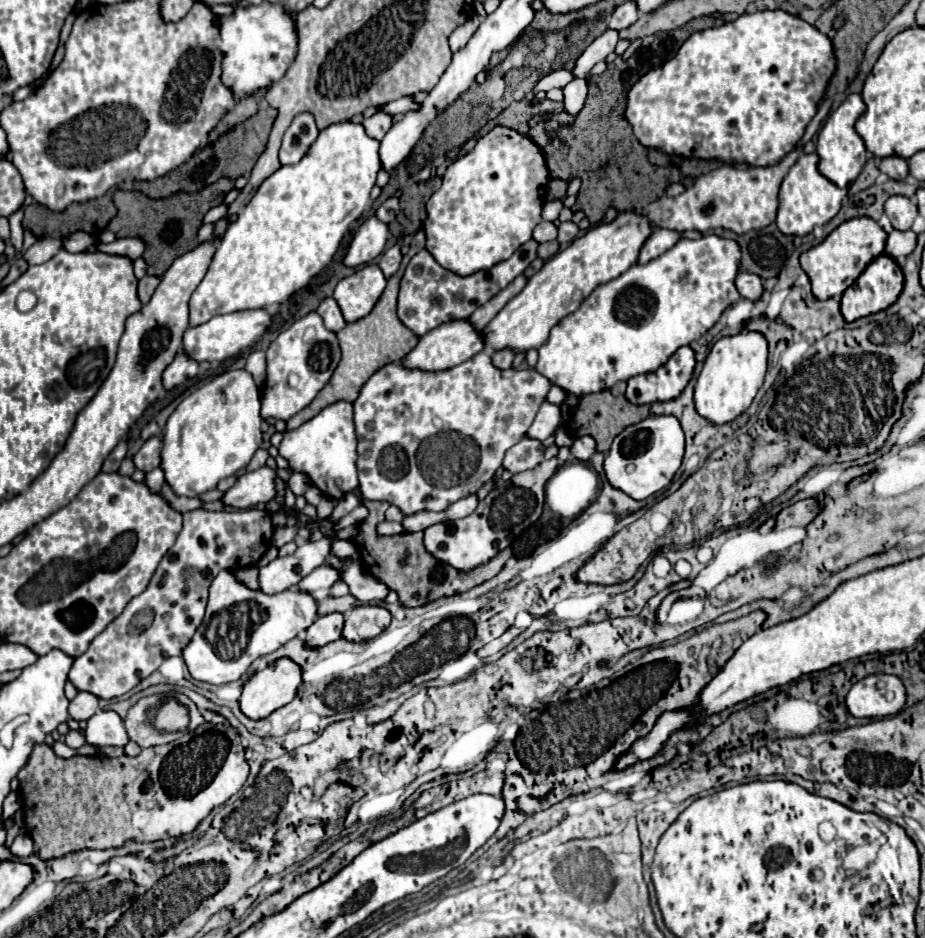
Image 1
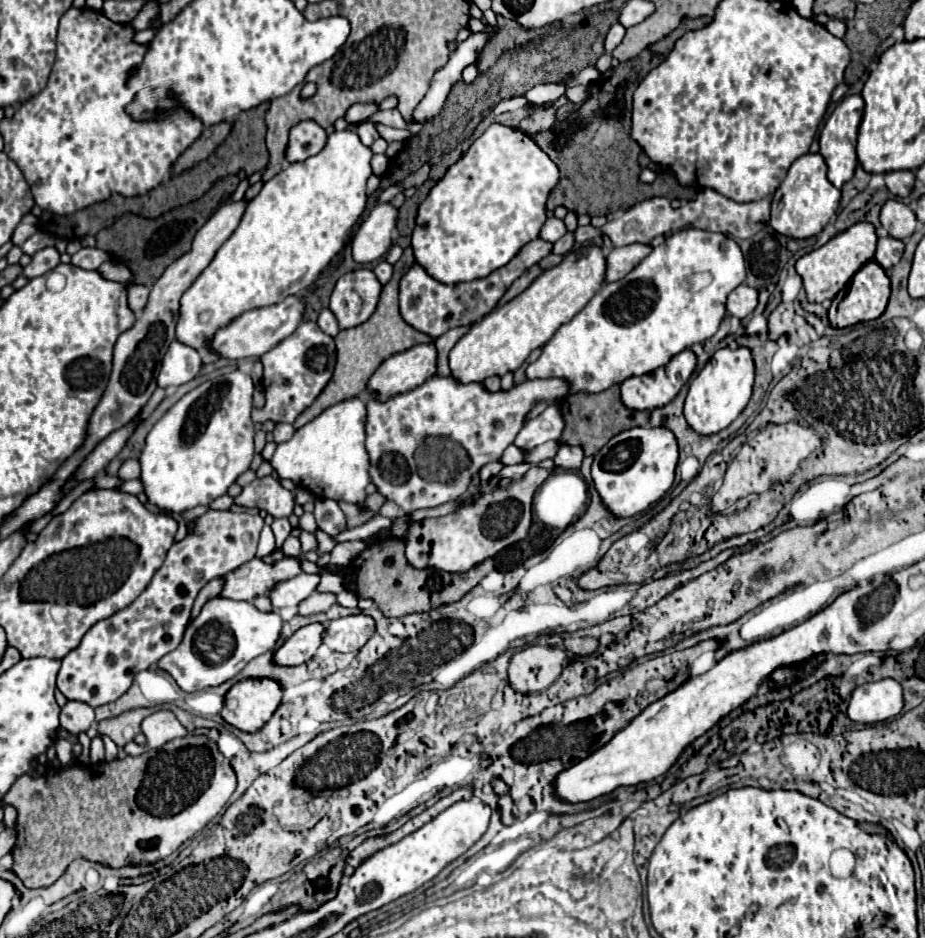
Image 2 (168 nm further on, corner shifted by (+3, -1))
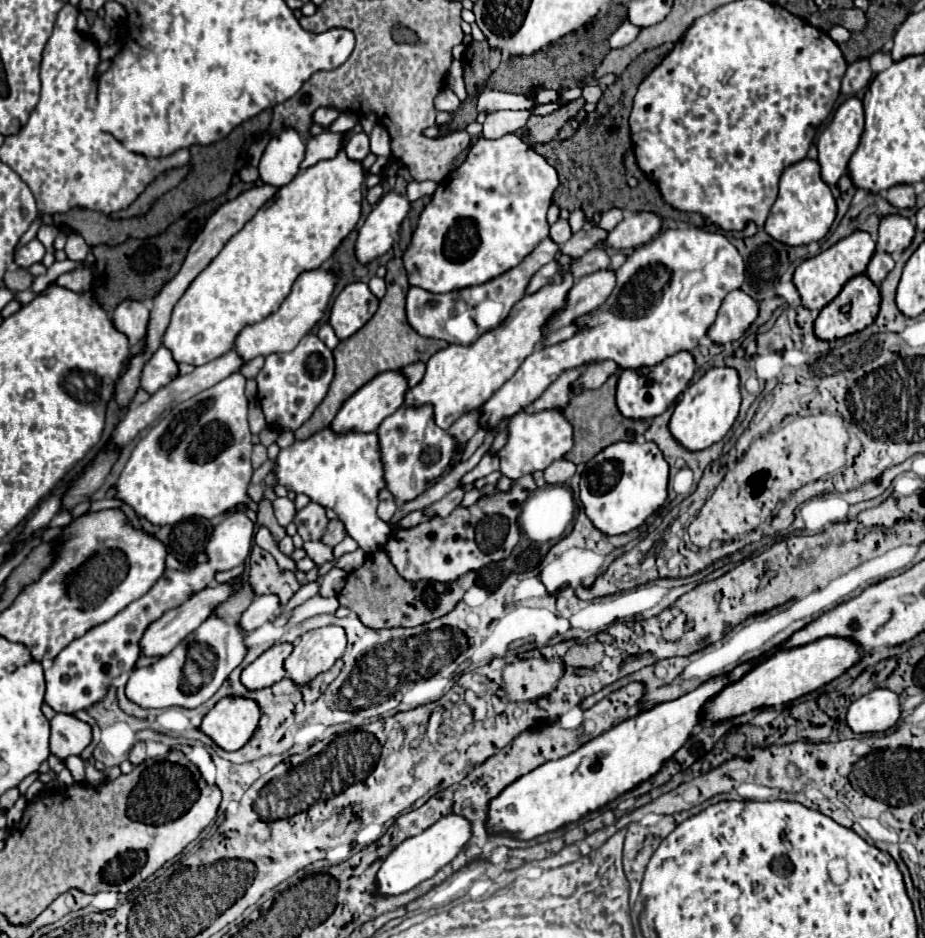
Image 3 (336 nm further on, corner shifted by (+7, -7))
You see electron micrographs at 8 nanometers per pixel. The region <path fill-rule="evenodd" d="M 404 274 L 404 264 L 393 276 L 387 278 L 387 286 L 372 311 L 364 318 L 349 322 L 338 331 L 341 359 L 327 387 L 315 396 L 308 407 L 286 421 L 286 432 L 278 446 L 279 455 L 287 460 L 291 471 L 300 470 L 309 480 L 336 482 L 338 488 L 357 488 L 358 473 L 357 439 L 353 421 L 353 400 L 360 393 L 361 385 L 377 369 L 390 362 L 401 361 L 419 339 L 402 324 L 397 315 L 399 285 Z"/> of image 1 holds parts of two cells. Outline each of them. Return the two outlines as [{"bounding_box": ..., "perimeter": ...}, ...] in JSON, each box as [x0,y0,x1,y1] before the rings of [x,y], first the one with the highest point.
[{"bounding_box":[286,264,419,431],"perimeter":[[[404,264],[393,276],[387,278],[386,289],[380,295],[372,311],[364,318],[356,320],[356,322],[347,323],[344,328],[338,331],[337,340],[340,340],[339,348],[341,348],[341,359],[338,368],[332,374],[327,387],[324,387],[323,391],[315,396],[315,399],[308,404],[308,407],[299,412],[299,415],[294,415],[286,421],[286,431],[299,428],[300,425],[314,418],[330,404],[335,404],[335,402],[339,401],[353,403],[353,400],[357,398],[357,393],[360,393],[361,385],[365,384],[365,381],[372,376],[372,373],[385,366],[385,364],[401,361],[404,356],[416,348],[419,339],[402,324],[397,315],[397,298],[402,274],[404,274]]]},{"bounding_box":[277,401,358,488],"perimeter":[[[339,401],[326,406],[318,415],[304,422],[299,428],[284,432],[284,438],[277,448],[279,455],[287,460],[291,471],[300,470],[310,478],[309,480],[336,482],[338,488],[358,487],[353,403]]]}]

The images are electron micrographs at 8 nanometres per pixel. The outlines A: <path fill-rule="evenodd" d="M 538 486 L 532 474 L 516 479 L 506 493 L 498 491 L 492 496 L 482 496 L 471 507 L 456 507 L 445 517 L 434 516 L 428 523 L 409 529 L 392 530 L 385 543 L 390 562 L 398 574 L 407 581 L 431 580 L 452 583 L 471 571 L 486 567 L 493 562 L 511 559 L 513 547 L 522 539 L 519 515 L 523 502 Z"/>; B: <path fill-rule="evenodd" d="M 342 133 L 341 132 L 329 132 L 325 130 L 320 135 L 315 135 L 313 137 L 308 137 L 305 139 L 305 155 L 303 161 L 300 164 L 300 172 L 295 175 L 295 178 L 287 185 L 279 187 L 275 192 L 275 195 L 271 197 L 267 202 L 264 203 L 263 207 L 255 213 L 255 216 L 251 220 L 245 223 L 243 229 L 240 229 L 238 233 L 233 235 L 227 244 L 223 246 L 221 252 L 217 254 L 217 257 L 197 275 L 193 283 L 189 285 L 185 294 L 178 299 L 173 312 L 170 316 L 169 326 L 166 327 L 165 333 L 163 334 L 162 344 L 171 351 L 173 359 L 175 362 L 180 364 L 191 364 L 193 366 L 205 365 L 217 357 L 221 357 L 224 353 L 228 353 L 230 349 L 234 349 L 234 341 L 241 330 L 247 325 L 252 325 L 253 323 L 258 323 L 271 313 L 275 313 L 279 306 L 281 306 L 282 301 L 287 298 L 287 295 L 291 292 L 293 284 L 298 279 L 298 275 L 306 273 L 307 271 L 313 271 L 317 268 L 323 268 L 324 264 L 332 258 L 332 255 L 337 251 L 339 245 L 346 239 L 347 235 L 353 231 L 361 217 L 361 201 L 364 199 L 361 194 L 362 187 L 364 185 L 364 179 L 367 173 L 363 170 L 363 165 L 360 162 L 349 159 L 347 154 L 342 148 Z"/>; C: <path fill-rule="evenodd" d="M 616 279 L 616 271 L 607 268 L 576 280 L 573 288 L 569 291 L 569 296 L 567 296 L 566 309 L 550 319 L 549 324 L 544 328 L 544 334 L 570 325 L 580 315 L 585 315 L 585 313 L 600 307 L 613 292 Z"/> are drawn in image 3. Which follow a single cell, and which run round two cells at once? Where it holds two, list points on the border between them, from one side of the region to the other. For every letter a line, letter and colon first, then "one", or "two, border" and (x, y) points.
A: one
B: two, border (341, 147), (330, 158), (317, 161), (301, 171)
C: one

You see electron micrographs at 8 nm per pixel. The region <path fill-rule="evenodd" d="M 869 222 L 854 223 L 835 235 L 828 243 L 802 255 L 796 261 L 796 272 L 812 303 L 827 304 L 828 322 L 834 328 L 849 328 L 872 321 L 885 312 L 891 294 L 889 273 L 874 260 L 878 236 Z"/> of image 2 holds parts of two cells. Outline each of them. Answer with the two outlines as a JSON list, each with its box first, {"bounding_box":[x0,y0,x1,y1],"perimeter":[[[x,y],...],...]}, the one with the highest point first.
[{"bounding_box":[796,222,878,304],"perimeter":[[[869,222],[854,223],[852,227],[835,235],[828,243],[802,255],[796,261],[796,272],[806,288],[806,298],[812,303],[827,304],[849,284],[855,273],[869,261],[874,260],[878,236]]]},{"bounding_box":[828,260,891,328],"perimeter":[[[875,260],[865,263],[835,299],[829,301],[828,322],[834,328],[849,328],[859,323],[872,321],[885,312],[891,294],[889,273]]]}]

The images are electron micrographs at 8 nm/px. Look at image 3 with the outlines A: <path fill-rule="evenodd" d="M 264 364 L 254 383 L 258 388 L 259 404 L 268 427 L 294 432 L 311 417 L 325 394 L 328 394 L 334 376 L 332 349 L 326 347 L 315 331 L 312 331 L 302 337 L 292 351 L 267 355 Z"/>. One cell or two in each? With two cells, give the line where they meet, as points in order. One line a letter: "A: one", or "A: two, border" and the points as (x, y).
A: one

